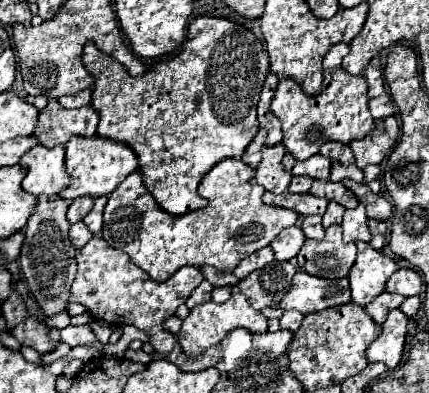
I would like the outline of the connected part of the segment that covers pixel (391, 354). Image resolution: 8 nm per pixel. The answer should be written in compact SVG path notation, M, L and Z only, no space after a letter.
M400 309L390 311L378 339L370 343L370 347L366 349L368 361L380 361L388 369L394 369L402 359L402 349L406 341L406 325L408 325L408 317Z

